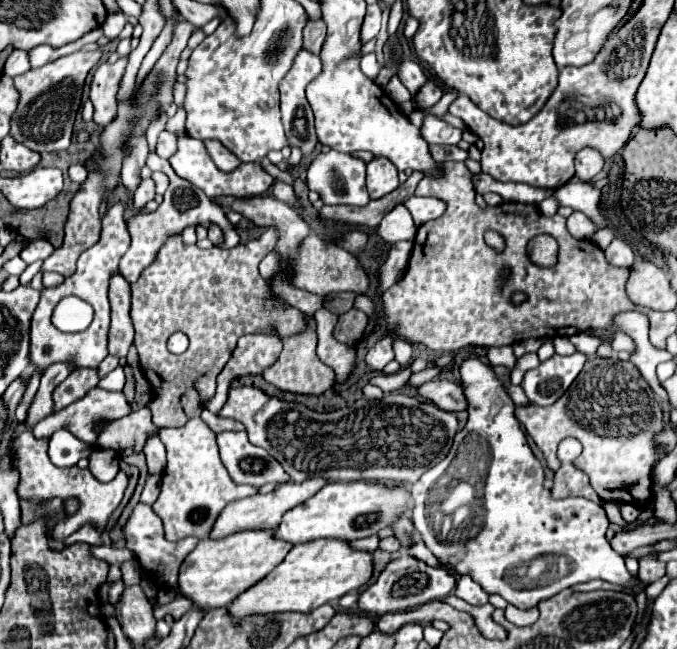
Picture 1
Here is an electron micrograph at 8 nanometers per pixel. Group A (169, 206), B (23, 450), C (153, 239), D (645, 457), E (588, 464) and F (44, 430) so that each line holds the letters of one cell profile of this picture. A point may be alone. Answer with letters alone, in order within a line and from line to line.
A C
B
D E
F

